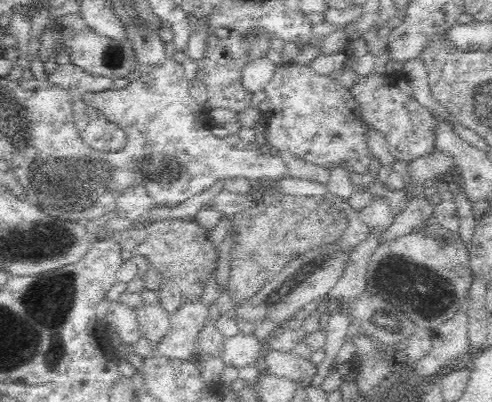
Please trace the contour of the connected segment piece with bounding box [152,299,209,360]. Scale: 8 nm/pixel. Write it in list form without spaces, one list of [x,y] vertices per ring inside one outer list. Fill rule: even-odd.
[[[201,299],[185,302],[170,316],[170,328],[152,345],[153,356],[194,359],[198,353],[197,330],[208,313],[207,305]]]

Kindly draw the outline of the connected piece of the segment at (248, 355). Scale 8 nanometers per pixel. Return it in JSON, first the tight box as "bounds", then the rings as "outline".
{"bounds":[219,334,262,368],"outline":[[[236,334],[232,338],[222,339],[219,357],[225,366],[240,368],[252,364],[254,358],[260,354],[260,350],[262,350],[260,340],[256,340],[254,336]]]}

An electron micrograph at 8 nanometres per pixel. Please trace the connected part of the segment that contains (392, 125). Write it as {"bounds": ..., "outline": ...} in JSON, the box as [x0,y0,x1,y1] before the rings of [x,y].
{"bounds":[349,69,439,163],"outline":[[[373,69],[370,74],[356,74],[356,80],[349,90],[360,103],[365,126],[372,130],[380,130],[384,134],[394,158],[407,163],[434,152],[439,122],[432,117],[426,107],[416,101],[404,72],[391,75],[380,72],[379,76]]]}

